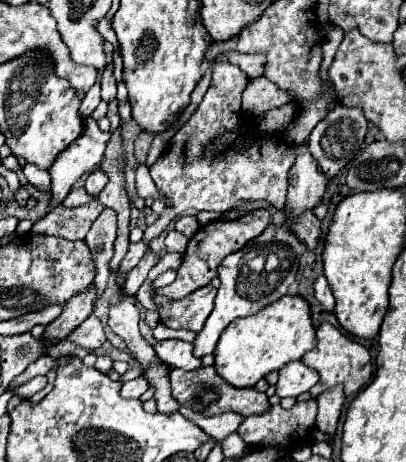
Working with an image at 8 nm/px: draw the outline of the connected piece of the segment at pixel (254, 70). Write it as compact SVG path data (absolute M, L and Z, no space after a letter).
M231 51L231 53L219 55L219 59L227 59L227 61L239 65L251 79L259 77L263 73L263 59L261 57L249 57L249 55L239 55L237 51Z

